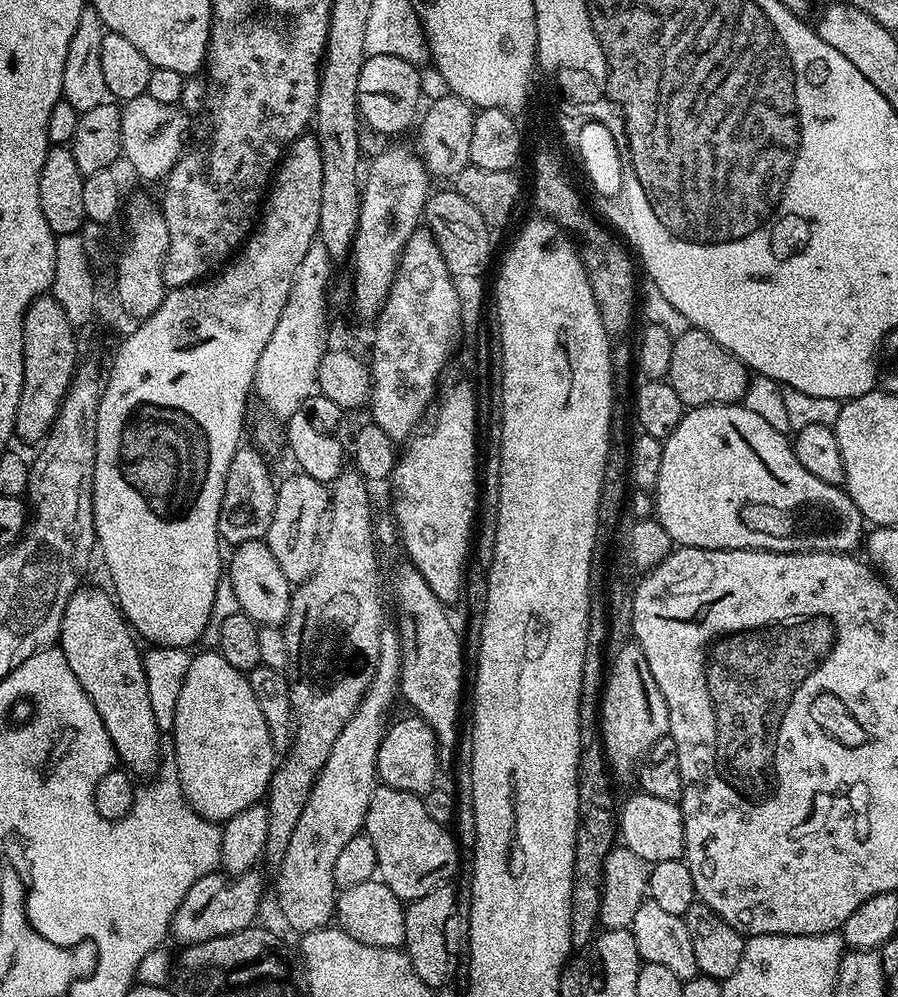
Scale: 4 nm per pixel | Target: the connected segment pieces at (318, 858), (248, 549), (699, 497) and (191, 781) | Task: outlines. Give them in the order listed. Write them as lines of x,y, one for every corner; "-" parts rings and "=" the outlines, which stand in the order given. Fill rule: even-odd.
385,627
384,631
380,633
380,649
378,650
378,662
376,663
376,673
370,682
370,686
366,690
366,694
362,698
362,702
358,706
358,710
354,712
350,718
350,722
346,722
346,726
342,726
342,734
338,734
337,740
334,742
334,747
330,750
330,758
326,762
326,766
322,766
322,770
318,774
318,778
314,782
314,786
310,790
310,798
306,802
306,806
302,810
302,818
298,818
298,826
294,826
294,834
290,834
290,846
286,846
286,858
278,865
278,872
280,877
276,880
276,900
280,903
280,912
284,915
284,920
293,928
297,934
305,932
313,932
319,928
325,927
333,919
336,911
336,898
338,889
334,882
334,862
338,858
338,854
346,846
346,842
350,842
350,838
361,835
364,819
368,813
370,806
370,798
372,791
378,787
378,777
376,775
376,763
378,762
378,746
382,742
386,725
389,723
390,715
388,716
388,707
391,706
395,700
398,700
398,689
400,687
400,637
396,635
395,627
=
255,540
237,544
231,552
232,557
226,560
226,577
234,586
240,611
258,626
283,625
288,619
294,588
286,574
282,574
282,566
278,566
274,554
270,554
270,546
264,540
=
743,403
707,404
701,408
688,408
684,413
684,417
678,422
674,434
670,434
663,441
662,467
658,469
658,482
654,489
654,516
666,530
666,534
670,534
670,538
677,545
685,548
725,548
726,550
766,550
767,552
847,552
849,554
855,553
857,551
855,548
859,544
861,547
862,541
866,536
866,521
863,514
858,510
858,506
854,506
854,502
848,497
847,491
841,485
822,482
822,478
814,478
814,474
810,474
810,470
806,470
806,466
802,466
802,462
798,462
798,458
792,449
792,440
785,433
774,430
774,426
770,426
770,422
766,422
766,418
758,418
758,414
754,414
754,410
745,408
=
219,650
211,651
196,652
191,657
189,669
178,691
170,737
172,748
176,751
174,759
178,766
180,788
190,806
202,818
223,822
265,799
278,753
272,746
266,718
262,718
262,709
258,707
258,698
254,698
254,690
250,690
247,675
234,670
234,666
222,658

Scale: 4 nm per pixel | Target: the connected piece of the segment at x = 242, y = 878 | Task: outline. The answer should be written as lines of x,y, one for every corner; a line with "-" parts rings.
249,870
241,872
235,878
229,878
219,871
214,871
208,876
198,878
198,882
194,882
194,886
190,886
190,890
186,890
186,898
182,898
182,902
174,910
170,925
171,939
176,939
180,946
201,944
210,942
210,938
234,934
243,928
253,927
257,923
256,915
260,912
260,903
264,900
264,880
258,873
259,871

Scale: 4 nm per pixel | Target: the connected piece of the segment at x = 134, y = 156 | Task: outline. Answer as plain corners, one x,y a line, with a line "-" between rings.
142,95
133,100
127,101
120,109
122,118
122,156
128,164
144,180
163,181
170,169
180,161
181,152
185,151
184,131
188,128
188,120
184,117
183,107
157,102
148,95

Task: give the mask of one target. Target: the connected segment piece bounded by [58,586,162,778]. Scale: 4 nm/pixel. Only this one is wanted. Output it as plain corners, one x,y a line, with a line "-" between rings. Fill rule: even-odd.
81,586
72,595
70,602
66,602
66,614
62,618
58,647
66,654
66,662
70,662
70,670
74,670
74,678
78,678
78,682
82,686
82,690
86,690
90,702
94,702
94,710
98,710
98,714
106,726
106,734
110,734
110,742
114,742
114,750
119,763
133,777
148,778
160,766
162,731
155,724
153,707
150,706
150,688
147,686
144,657
139,646
141,647
137,637
128,621
125,620
124,613
121,612
111,591
103,592
100,588

